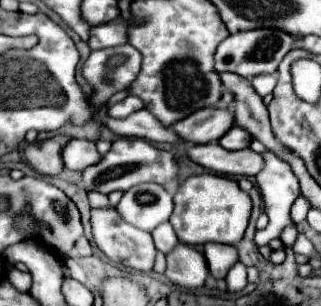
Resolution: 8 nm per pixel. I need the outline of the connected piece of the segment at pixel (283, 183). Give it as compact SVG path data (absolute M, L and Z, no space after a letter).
M265 152L263 156L267 158L267 166L255 176L255 180L265 202L269 224L267 228L255 232L257 246L267 246L273 238L279 238L281 230L287 224L293 224L289 220L289 210L291 202L295 202L295 198L299 196L299 182L291 166L273 152Z

